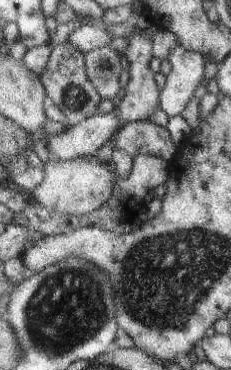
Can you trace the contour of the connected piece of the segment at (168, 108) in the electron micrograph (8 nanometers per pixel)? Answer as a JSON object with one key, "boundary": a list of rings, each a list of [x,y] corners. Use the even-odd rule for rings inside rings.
{"boundary":[[[183,46],[176,48],[169,58],[173,63],[164,88],[161,90],[159,107],[169,118],[183,114],[193,100],[197,88],[205,80],[207,62],[203,53]]]}

